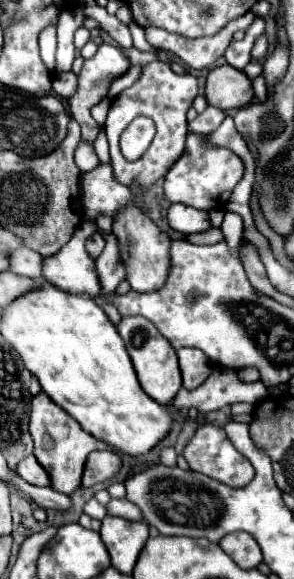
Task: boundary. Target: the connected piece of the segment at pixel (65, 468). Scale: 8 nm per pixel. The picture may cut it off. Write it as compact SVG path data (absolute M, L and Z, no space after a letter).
M38 393L32 397L32 411L30 411L30 435L34 439L34 455L40 465L48 471L52 489L70 495L74 489L80 487L80 477L84 469L84 461L90 451L112 449L104 445L96 437L82 431L76 419L72 419L62 407L56 407L46 393Z

